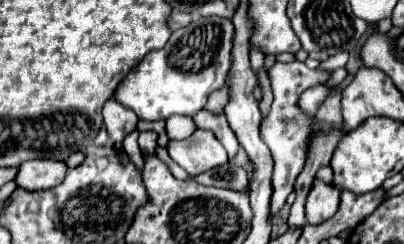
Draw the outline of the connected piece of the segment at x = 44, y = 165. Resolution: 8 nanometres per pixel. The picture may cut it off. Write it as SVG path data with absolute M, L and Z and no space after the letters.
M28 160L18 168L16 174L16 186L24 188L28 192L34 190L48 190L58 186L68 168L64 162L54 162L54 160Z

